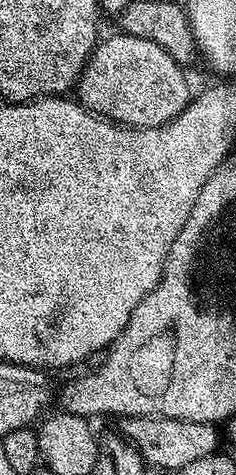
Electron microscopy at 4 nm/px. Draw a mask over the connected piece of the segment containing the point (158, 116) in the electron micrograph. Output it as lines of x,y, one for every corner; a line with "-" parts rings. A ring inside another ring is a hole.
124,33
116,34
110,39
102,38
90,53
77,81
76,98
82,107
86,107
94,115
100,115
102,119
108,119
118,125
158,127
170,123
179,113
183,113
191,98
189,83
185,80
186,68
176,63
171,53
155,45
155,41
143,41
143,37
131,37

